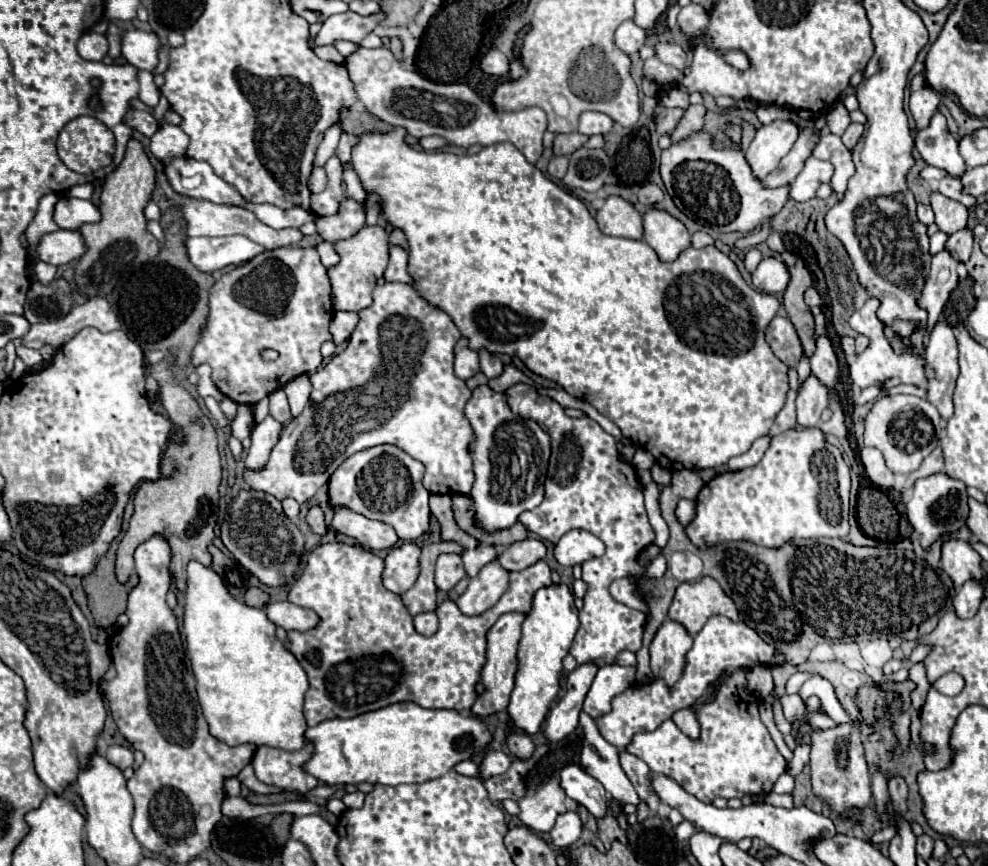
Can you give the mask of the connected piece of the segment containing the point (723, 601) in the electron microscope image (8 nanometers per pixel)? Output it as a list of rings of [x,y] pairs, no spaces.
[[[712,578],[680,584],[668,608],[668,618],[682,624],[690,636],[696,636],[706,620],[716,614],[738,620],[736,604],[722,592],[718,582]]]

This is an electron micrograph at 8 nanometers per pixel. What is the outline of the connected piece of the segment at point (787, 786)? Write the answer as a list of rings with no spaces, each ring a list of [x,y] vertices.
[[[784,772],[774,784],[774,792],[776,794],[786,794],[786,792],[792,792],[792,790],[794,790],[794,778],[788,772]]]

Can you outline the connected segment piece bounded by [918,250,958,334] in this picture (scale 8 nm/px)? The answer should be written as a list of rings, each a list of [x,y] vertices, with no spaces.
[[[946,250],[936,254],[930,262],[930,274],[928,274],[928,280],[924,282],[924,288],[918,300],[920,308],[928,312],[928,320],[924,324],[926,334],[930,334],[932,328],[938,324],[942,310],[950,298],[950,292],[958,284],[956,268],[958,268],[958,260],[954,260]]]

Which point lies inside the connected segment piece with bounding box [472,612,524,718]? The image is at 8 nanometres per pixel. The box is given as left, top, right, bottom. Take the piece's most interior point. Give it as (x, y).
(497, 676)

